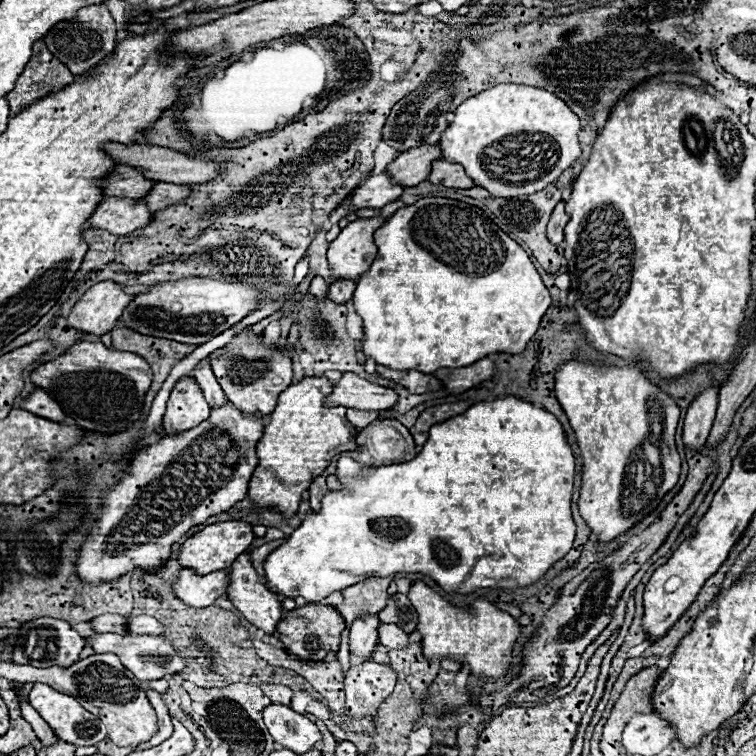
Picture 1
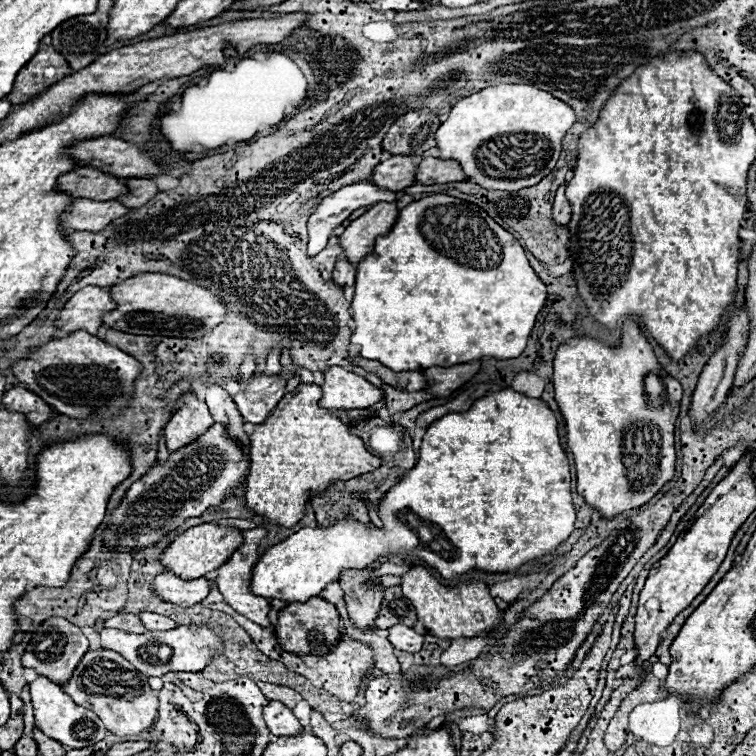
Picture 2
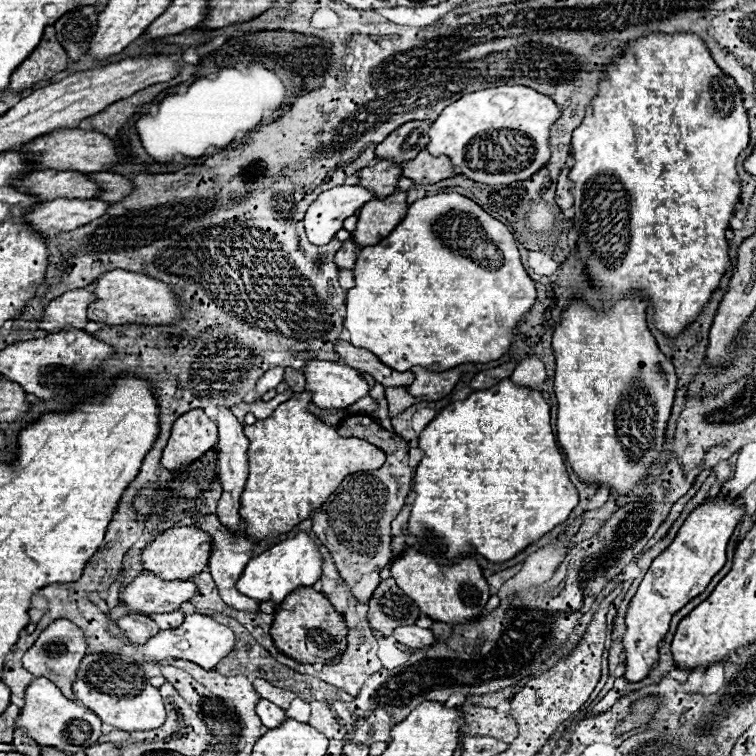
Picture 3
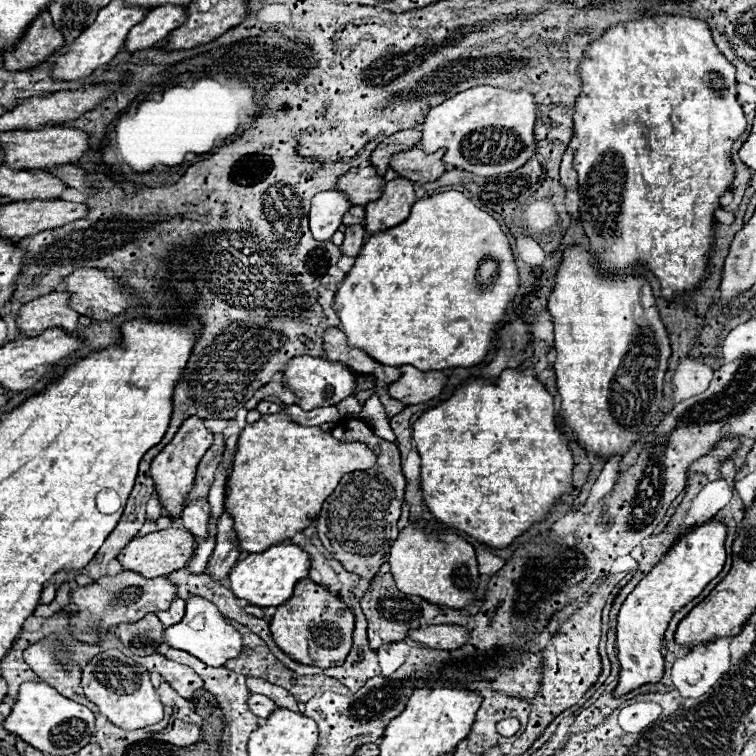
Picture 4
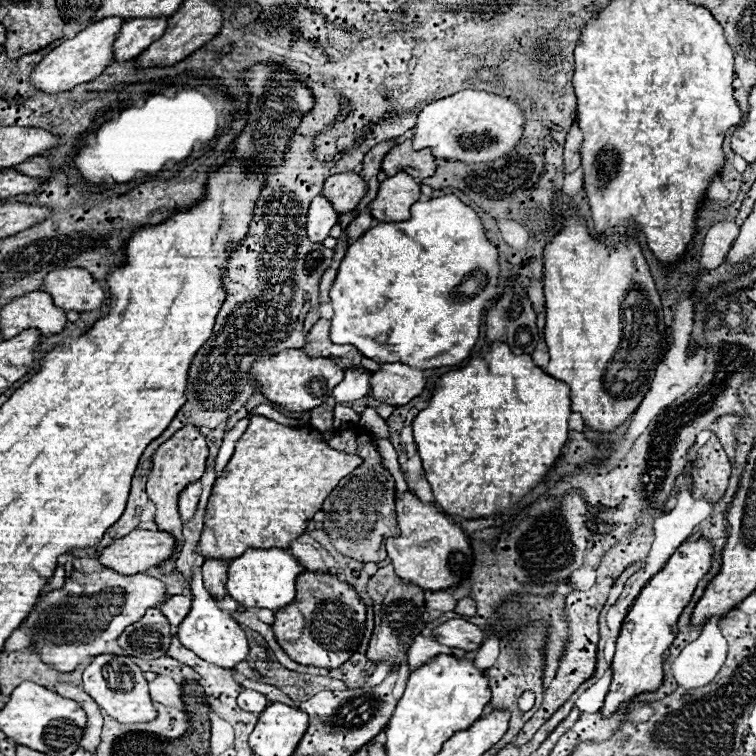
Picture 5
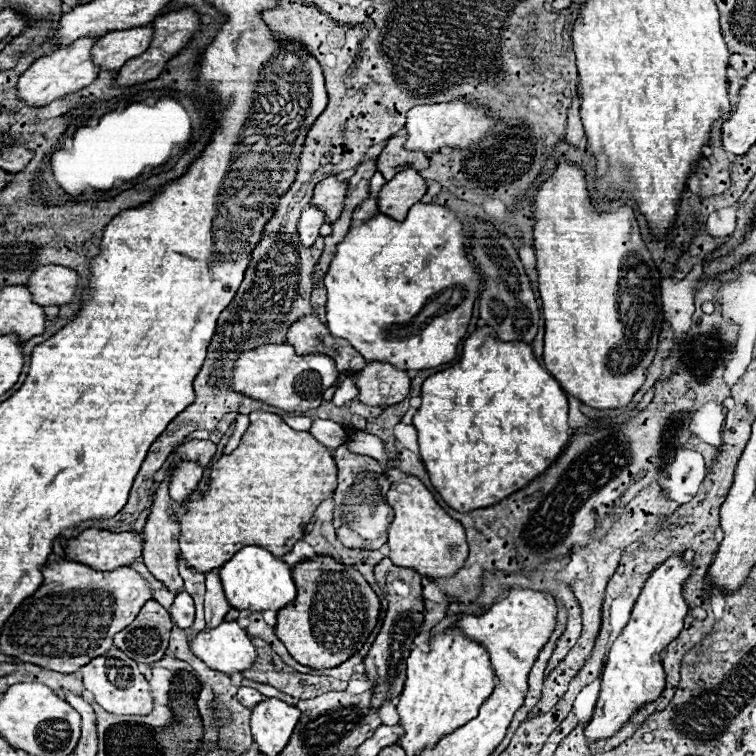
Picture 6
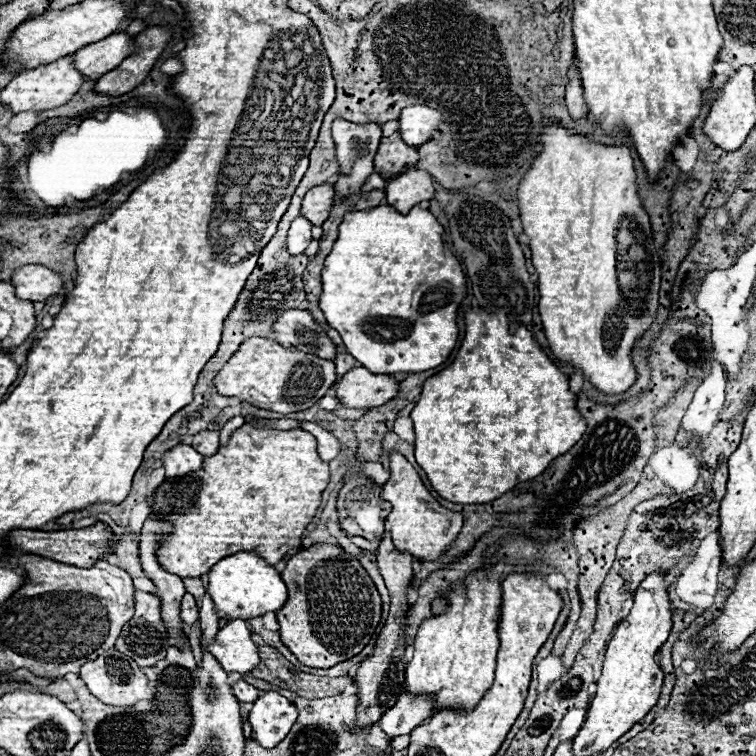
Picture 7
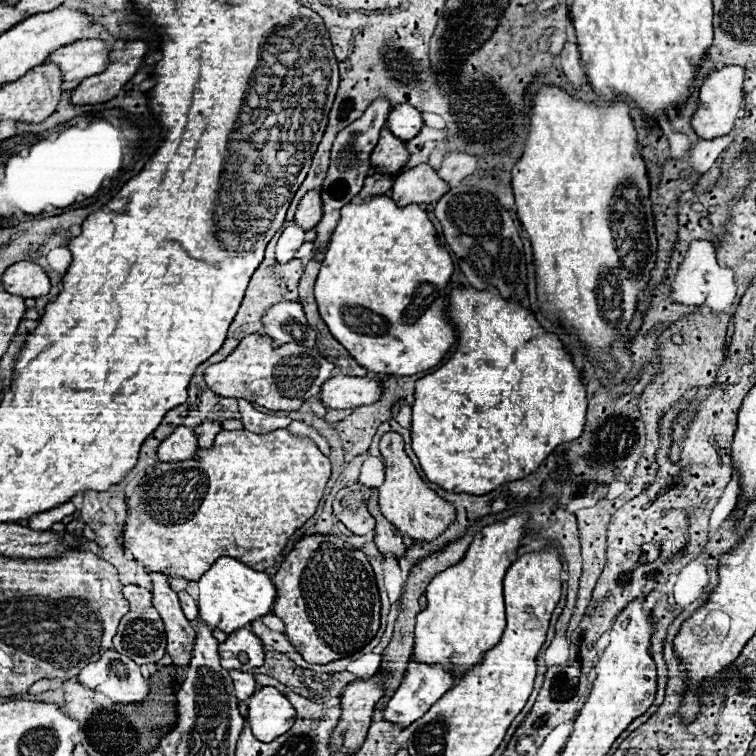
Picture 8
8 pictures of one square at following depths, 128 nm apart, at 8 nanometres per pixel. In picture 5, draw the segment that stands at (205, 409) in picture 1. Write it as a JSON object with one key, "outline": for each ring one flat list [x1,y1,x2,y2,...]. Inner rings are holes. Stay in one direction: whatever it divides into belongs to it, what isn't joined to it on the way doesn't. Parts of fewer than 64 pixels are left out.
{"outline":[[192,424,178,430,170,440,166,440,152,456,152,472,148,478,148,496,156,506,156,524,164,532,174,532,180,548,182,540,182,520,178,514,178,496,186,484,196,482,204,474,204,464,208,456,206,436,200,434,200,430]]}

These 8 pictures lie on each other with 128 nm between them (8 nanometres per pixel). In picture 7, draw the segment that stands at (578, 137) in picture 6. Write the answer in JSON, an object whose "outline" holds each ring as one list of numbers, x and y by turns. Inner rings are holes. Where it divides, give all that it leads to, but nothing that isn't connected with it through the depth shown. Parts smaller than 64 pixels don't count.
{"outline":[[576,64,570,66,568,80,570,82,566,84,566,106,568,106,572,120,578,122,584,116,584,100,582,100,582,82,580,82,580,74,578,74]]}

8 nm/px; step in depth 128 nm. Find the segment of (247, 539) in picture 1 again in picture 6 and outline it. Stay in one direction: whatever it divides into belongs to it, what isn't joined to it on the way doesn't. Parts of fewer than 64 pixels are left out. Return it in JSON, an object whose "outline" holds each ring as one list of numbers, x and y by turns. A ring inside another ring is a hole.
{"outline":[[96,528,84,530,78,538,66,542,66,556,72,562,98,570,116,570,142,560,144,538,140,532,104,532]]}

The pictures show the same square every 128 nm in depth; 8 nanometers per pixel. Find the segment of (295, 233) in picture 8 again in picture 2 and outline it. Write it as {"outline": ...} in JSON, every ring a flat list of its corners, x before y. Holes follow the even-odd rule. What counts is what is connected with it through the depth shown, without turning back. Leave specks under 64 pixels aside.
{"outline":[[358,182,340,188,332,196,326,196,316,212,308,220,308,256,316,256,328,242,332,230,342,224,354,210,372,206,378,202,394,202,398,196,392,190,382,190,374,182]]}

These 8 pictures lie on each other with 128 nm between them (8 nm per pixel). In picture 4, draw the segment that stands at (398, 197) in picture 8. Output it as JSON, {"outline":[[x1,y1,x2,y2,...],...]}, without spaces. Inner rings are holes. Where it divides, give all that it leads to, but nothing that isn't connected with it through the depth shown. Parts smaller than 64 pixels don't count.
{"outline":[[406,178,390,180,384,186,380,200,368,202,364,206,366,210,364,228,368,236,402,224,408,218,414,202,416,202,416,194,414,194,414,186,410,180]]}

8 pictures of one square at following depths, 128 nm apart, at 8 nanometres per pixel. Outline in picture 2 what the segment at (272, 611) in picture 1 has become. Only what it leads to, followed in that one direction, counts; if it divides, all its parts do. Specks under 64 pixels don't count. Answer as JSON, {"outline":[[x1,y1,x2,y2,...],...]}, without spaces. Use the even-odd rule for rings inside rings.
{"outline":[[254,528,254,530,244,530,244,544,242,548,238,548,234,552,234,556,222,564,222,568,218,568,218,578,216,578,216,586,218,590,222,592,224,600,234,608,238,610,240,614,244,614,246,618,250,618,252,622,260,624,260,626,270,626,268,622,268,614,270,614,270,600,268,598,262,598,262,596,256,596,252,590,250,590,250,578,252,578,252,568,256,564,256,558,258,558,258,544,260,540,264,540,268,534,266,528]]}

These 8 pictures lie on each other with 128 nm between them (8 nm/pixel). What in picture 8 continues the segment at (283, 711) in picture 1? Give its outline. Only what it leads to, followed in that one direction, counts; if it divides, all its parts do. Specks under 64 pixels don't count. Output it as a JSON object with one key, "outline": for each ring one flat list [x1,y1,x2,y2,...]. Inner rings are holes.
{"outline":[[230,672,230,676,234,680,234,690,236,690,238,700,248,700,256,690,254,676,248,672]]}

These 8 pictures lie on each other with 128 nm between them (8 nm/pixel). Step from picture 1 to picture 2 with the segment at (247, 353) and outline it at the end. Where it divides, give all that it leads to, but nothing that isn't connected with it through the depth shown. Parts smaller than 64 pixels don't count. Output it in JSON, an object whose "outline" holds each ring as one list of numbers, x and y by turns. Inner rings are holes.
{"outline":[[264,372,252,374,250,378,238,376,240,392,234,394,234,402,246,422,260,424,276,408,280,398,286,394,286,378,282,374,268,376]]}

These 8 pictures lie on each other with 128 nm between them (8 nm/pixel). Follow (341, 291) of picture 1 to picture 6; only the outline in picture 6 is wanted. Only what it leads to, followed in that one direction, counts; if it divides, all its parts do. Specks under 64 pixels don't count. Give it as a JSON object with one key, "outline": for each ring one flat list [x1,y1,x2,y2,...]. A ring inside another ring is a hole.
{"outline":[[370,198,370,200,362,202,362,206,358,206,358,208,354,210,354,222,370,220,370,218,374,218,374,214,378,214,378,206,376,206,376,200]]}

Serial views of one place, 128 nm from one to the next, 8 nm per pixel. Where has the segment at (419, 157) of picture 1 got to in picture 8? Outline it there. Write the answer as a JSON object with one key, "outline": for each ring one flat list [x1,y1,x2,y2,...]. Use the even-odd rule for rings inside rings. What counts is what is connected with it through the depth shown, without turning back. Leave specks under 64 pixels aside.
{"outline":[[314,188,314,190,306,192,306,196,300,200,294,222,296,222,298,226,310,230,310,228,314,228,320,220,322,220,322,190,320,190,320,188]]}

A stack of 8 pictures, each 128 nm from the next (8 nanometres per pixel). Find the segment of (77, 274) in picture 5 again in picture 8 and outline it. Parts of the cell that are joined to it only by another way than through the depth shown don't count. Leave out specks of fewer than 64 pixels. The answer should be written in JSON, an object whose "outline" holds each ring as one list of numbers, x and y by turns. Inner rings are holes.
{"outline":[[16,262,2,274,4,290,22,298,40,298,50,292,48,274,32,262]]}

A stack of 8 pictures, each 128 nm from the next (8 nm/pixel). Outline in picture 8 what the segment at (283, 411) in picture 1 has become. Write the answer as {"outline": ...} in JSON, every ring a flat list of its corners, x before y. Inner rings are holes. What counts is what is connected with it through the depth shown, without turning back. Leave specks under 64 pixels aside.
{"outline":[[222,430,214,448,198,450,194,460,176,464,162,462,152,468,128,498,128,516,122,524,122,540,132,540,132,556,148,570,168,572,170,578,196,582,218,556,238,556,250,568,272,568,282,554,290,536,314,516,324,486,330,478,330,460,316,448,310,438,300,438,284,430,270,434,252,434,248,430]]}

